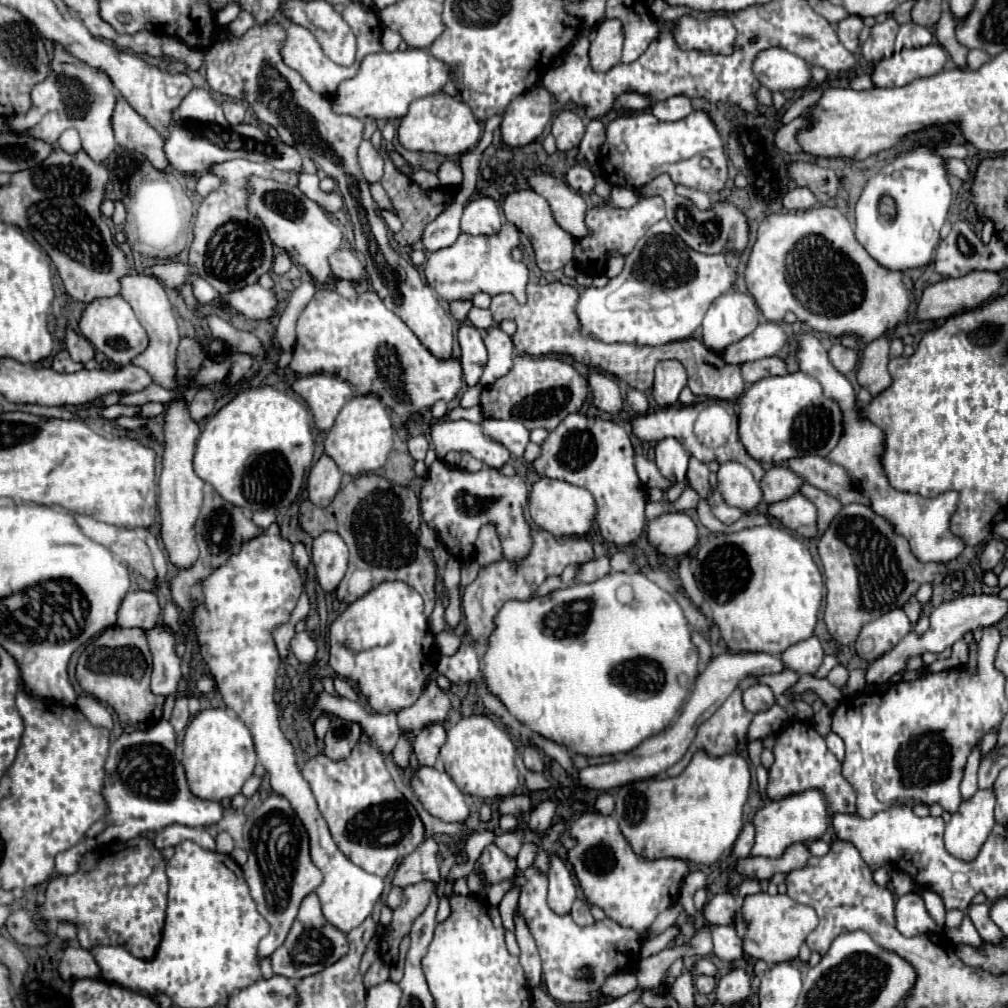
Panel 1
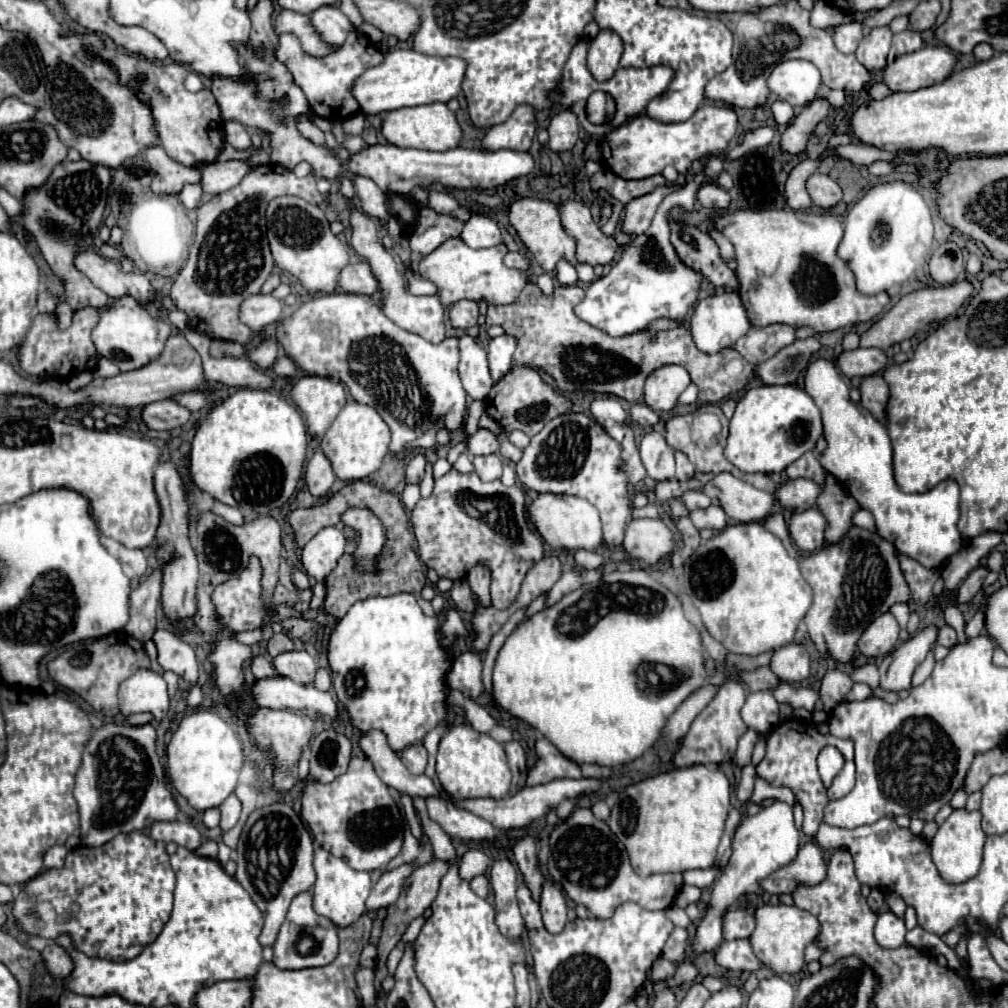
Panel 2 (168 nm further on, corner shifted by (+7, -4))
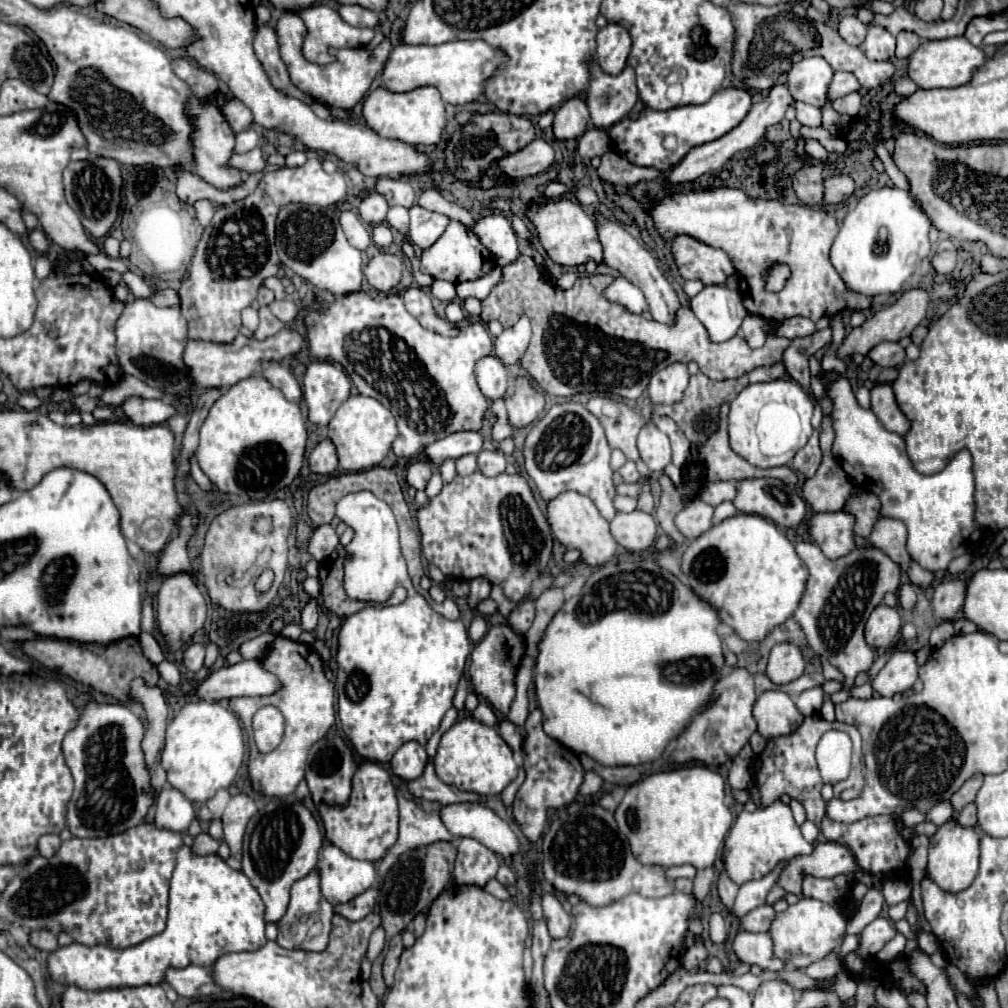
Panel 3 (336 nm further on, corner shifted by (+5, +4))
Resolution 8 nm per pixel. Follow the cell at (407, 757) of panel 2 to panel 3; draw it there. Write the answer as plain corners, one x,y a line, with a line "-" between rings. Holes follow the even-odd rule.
408,742
408,744
400,746
398,752
392,756
390,768
404,782
412,782
422,776
426,762
428,762
426,750
416,742

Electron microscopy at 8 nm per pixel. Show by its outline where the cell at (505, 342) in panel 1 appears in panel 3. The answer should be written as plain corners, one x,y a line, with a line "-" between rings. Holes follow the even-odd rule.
522,316
512,328
506,328
506,330
494,340
496,356
498,356
506,366
520,362
520,358
526,354
530,336
532,336
530,320
528,320
526,316

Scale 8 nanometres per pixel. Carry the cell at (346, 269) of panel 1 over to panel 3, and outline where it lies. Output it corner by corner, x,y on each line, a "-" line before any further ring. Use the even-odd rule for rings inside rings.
378,254
364,268
364,276
372,288
380,292
390,292
394,286
398,286
402,270
404,270
402,258
394,254

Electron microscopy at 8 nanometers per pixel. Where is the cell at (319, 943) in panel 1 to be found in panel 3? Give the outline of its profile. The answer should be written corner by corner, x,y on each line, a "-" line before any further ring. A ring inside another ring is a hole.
314,870
314,872
310,872
308,876
304,876
302,880
298,880
292,886
288,912
278,922
278,938
276,938
276,942
282,948
288,948
288,950
304,948
304,950
320,952
320,950
324,950
328,946
328,934
332,930
332,924
330,924
332,916
334,916
334,908
320,894
320,874
318,874
318,870

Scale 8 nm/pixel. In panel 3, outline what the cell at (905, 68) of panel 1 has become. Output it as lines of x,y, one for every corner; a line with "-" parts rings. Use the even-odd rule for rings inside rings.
964,36
944,38
944,40
928,40
922,42
920,48
910,56
908,74
920,88
956,88
968,84
974,72
988,60
980,46
970,44

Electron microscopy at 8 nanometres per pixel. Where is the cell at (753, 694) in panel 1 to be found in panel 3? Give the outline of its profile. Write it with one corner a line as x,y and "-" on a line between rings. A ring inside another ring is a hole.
780,690
764,692
756,700
754,718
758,722
758,732
766,740
778,738
778,736
788,736
788,734
796,732
796,728
804,720
804,716
796,708
794,700

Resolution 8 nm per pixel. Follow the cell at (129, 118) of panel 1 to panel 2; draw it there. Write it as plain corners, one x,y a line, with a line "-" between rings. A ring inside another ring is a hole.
152,144
144,150
144,158
148,160
150,168
154,170
152,190
156,194
178,194
184,184
200,182
200,172
196,168
186,168
166,156
160,144

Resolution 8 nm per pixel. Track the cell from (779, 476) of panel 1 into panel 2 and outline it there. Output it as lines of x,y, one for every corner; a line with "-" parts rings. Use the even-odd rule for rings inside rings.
798,478
798,480
788,480
788,482
780,484
778,492
776,492
776,498
778,498
778,504
784,510
802,512
802,510
814,506
816,496
820,492
822,490
816,482
806,480
806,478

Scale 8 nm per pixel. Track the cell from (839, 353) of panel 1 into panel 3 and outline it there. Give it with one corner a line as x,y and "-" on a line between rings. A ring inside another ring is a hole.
882,342
876,348
872,348
868,358
874,364
886,366
886,368
888,366
902,366
906,360
906,350
898,342

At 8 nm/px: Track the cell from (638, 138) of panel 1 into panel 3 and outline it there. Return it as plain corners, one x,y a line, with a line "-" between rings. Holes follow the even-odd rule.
724,88
724,90
716,92
706,104
680,106
680,108
666,110
666,112
646,108
640,112
640,116
636,120
624,118
618,124
614,124
608,130
608,134
614,142
614,148
618,152
626,154
626,158
632,160
634,164
668,172
694,146
718,140
720,136
728,134
732,128
736,128
744,120
744,116
748,114
750,108
752,108
752,94
748,90

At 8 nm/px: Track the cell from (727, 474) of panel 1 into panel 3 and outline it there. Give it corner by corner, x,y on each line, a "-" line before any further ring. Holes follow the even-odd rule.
756,478
756,480
740,480
738,482
738,496
734,500
734,506
744,514
758,514
762,518
774,520
778,526
786,528
798,528
806,520
806,500
798,496
798,492
790,486
786,486
782,480
776,478

